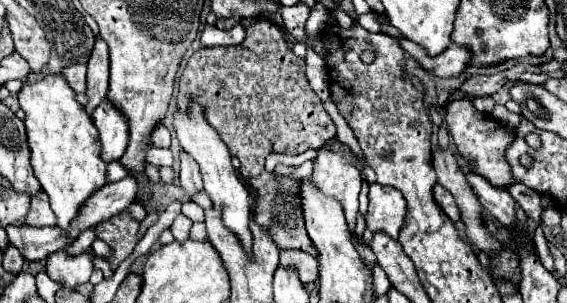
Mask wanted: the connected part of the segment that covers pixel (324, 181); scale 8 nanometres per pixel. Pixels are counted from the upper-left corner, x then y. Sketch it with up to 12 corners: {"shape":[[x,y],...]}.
{"shape":[[329,142],[313,160],[313,184],[343,204],[355,230],[361,174]]}

